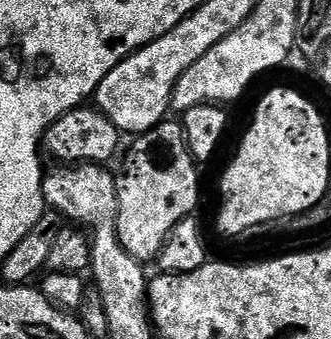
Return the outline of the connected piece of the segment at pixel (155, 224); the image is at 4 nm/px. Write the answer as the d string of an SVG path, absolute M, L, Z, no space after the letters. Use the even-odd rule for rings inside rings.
M166 120L155 128L151 128L146 134L136 135L132 139L133 147L125 158L125 167L117 178L117 235L122 248L142 264L156 263L161 255L163 244L167 236L179 224L179 220L190 217L201 198L201 182L197 179L198 163L193 161L193 155L189 152L189 143L185 140L185 128L180 121Z

